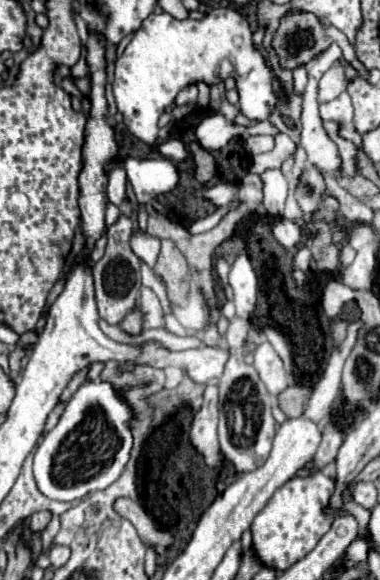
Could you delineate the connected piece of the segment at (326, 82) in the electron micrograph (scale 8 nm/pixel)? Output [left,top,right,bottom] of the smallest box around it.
[318,65,348,103]

